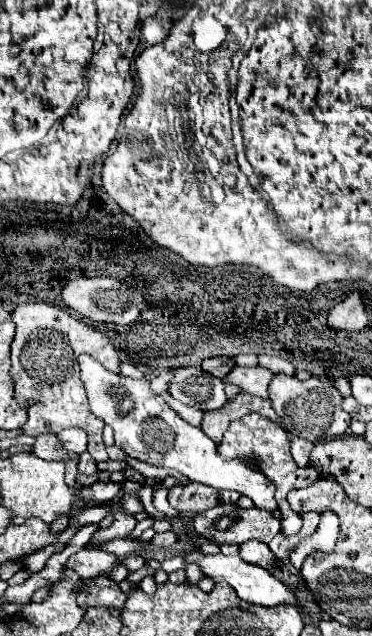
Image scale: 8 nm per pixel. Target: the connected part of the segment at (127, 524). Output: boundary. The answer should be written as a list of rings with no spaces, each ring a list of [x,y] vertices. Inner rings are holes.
[[[124,510],[116,512],[116,520],[112,522],[112,526],[104,528],[104,530],[96,530],[96,538],[104,540],[104,538],[114,538],[114,536],[128,536],[136,526],[136,518]]]

